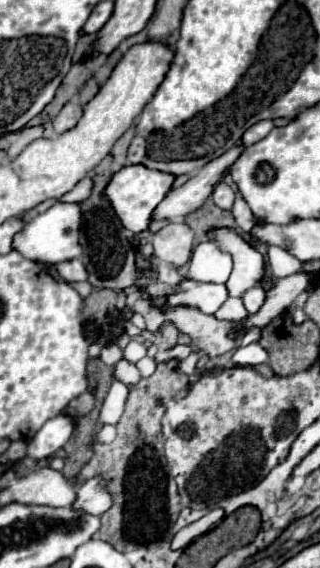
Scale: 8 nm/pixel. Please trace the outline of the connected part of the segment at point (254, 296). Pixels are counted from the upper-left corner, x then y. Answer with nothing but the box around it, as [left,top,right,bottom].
[242,287,264,313]

